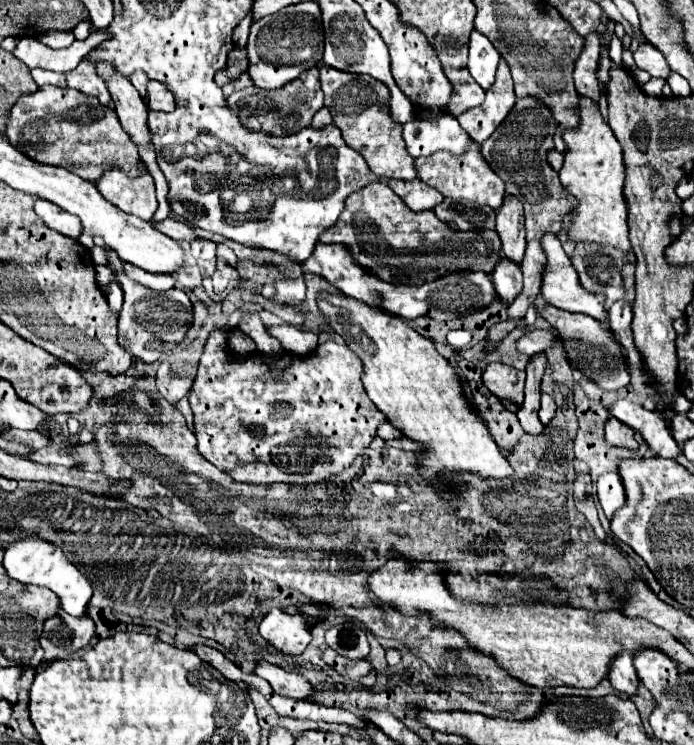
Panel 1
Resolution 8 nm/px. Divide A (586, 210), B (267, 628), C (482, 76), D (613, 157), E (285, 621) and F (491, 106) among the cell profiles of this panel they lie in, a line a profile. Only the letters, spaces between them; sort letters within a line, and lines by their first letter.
A D
B E
C
F

